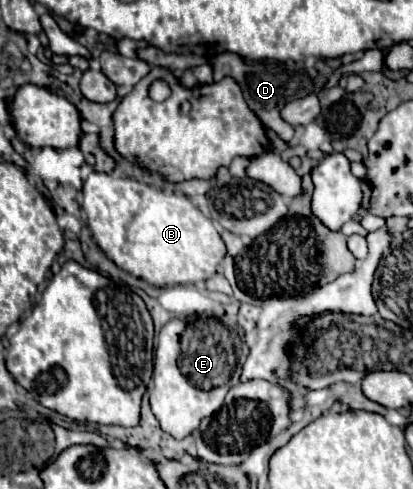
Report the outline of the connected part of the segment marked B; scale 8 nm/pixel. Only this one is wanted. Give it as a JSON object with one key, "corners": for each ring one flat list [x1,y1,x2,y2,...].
{"corners":[[91,172,83,182,83,210,87,214,87,226,99,244,99,248,111,258,121,270,143,278,153,286,175,286,195,284,211,278,217,272,217,264,225,256,225,244,215,230,213,222,191,202,185,194,167,194,149,184,137,182,135,178,115,178,107,172]]}

